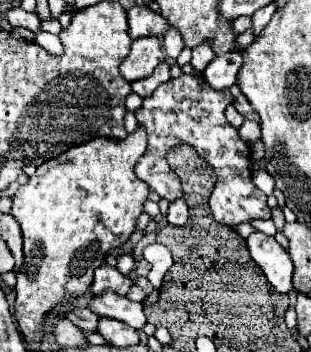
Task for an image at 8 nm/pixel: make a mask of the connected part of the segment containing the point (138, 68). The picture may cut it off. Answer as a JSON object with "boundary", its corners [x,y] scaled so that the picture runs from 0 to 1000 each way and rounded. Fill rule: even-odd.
{"boundary":[[[450,105],[424,116],[418,156],[386,179],[386,207],[405,230],[482,219],[502,185],[527,173],[527,145],[508,105]]]}

